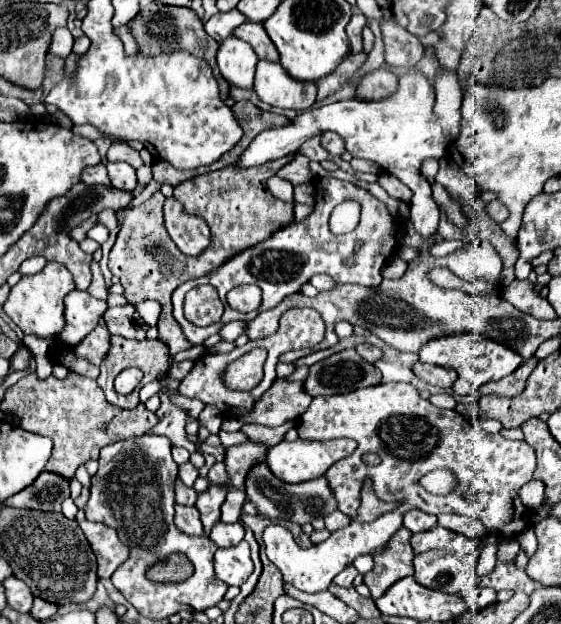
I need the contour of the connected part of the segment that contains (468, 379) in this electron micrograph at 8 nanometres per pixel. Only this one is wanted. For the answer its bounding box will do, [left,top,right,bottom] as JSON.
[418,333,522,395]

